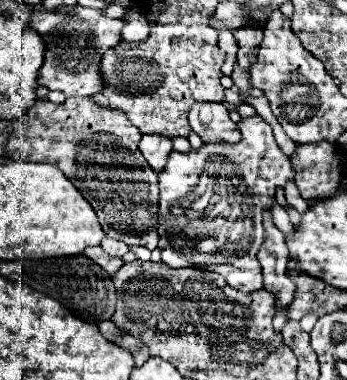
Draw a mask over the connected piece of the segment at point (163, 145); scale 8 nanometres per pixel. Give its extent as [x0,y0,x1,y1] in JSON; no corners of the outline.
[140,135,172,173]

